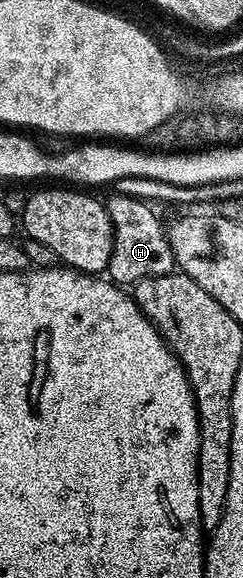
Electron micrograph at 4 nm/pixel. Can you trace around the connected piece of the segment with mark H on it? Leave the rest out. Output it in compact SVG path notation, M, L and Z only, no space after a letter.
M111 192L104 204L114 228L114 246L108 259L109 280L123 287L133 287L140 279L175 272L174 252L170 246L167 226L154 214L155 206L128 194Z

